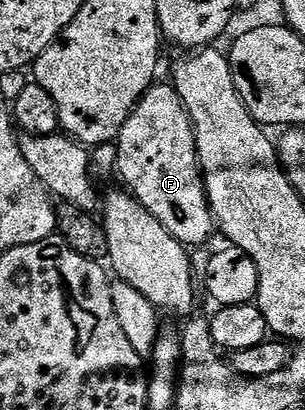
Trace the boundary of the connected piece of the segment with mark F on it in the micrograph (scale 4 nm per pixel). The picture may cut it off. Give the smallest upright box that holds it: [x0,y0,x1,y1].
[116,83,215,244]

